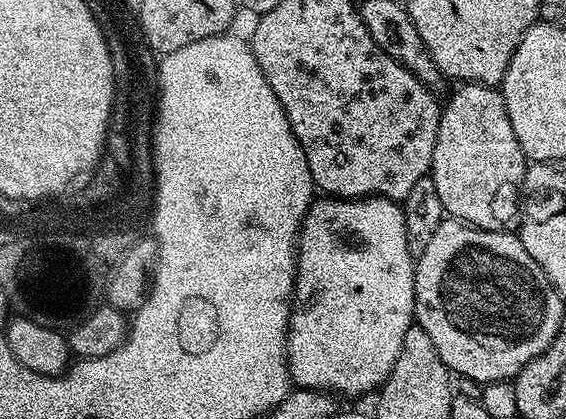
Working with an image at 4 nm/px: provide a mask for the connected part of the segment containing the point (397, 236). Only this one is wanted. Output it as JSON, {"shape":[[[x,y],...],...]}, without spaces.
{"shape":[[[365,196],[358,200],[319,199],[307,207],[297,237],[295,295],[291,301],[291,320],[287,324],[287,370],[298,387],[330,392],[340,397],[341,395],[363,396],[366,392],[374,393],[387,381],[393,370],[393,362],[397,362],[397,354],[401,354],[401,342],[405,342],[405,330],[409,330],[415,320],[415,260],[409,250],[403,209],[396,201],[384,196]]]}

